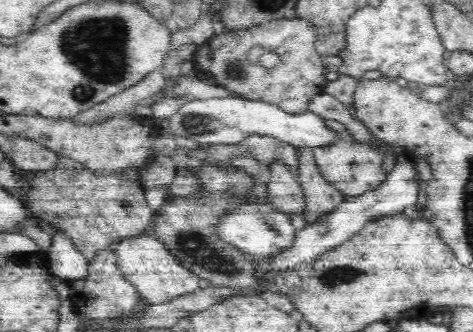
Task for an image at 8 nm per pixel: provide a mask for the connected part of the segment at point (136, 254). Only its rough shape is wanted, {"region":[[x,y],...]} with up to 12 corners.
{"region":[[149,233],[112,248],[145,305],[200,289]]}

